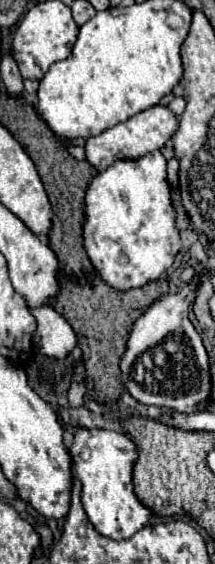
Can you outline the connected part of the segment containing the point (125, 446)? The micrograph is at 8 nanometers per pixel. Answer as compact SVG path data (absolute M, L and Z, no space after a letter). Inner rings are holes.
M81 428L75 434L71 456L75 478L79 478L83 484L81 490L83 508L99 534L113 540L125 540L149 524L153 510L141 504L133 492L131 470L137 460L137 448L129 436L111 430Z

